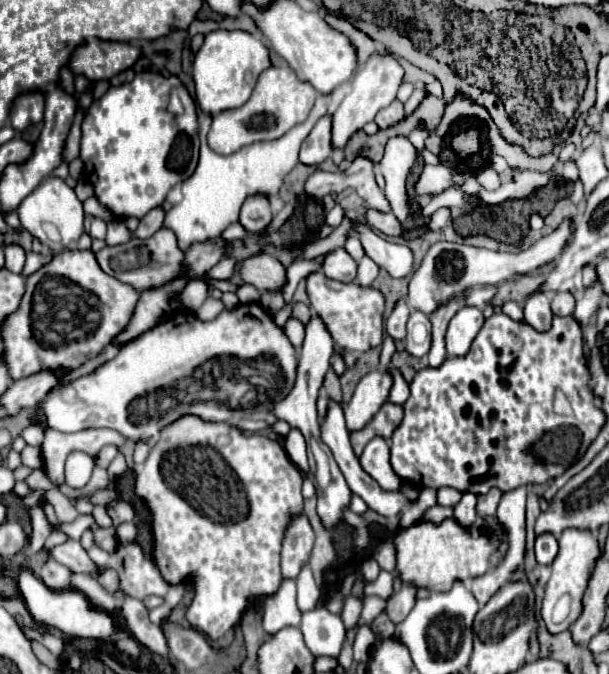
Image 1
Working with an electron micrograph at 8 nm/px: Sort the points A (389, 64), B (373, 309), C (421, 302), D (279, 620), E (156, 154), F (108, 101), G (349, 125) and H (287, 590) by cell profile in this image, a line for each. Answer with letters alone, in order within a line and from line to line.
A G
B
C
D H
E F

